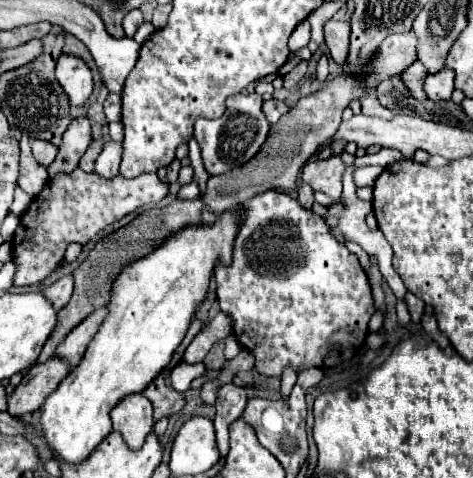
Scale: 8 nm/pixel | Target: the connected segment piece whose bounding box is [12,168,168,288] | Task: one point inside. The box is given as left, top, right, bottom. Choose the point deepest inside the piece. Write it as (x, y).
(74, 207)

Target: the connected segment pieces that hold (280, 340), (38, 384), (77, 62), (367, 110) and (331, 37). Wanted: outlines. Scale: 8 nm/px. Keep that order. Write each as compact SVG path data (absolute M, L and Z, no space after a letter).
M270 190L270 192L264 192L264 194L258 194L254 196L252 200L248 200L244 204L244 224L240 226L240 234L236 236L236 242L234 242L234 260L230 266L218 266L216 272L216 292L218 292L218 304L220 304L220 310L232 318L232 330L234 330L234 336L236 340L240 342L242 348L250 350L252 356L254 356L254 368L264 374L264 376L274 376L274 378L280 378L282 376L282 370L286 366L292 366L296 372L302 372L304 368L334 368L346 360L350 360L356 352L360 352L360 348L366 344L366 336L368 336L368 322L370 322L370 316L374 314L374 300L372 300L372 288L368 284L368 276L366 272L362 270L358 258L344 246L340 244L334 236L332 236L332 228L326 224L326 220L318 214L314 214L312 210L306 210L298 200L294 200L290 194L286 192L276 192L276 190Z
M50 358L44 364L34 364L8 398L6 412L10 416L20 418L24 414L40 410L46 396L50 396L58 388L58 384L66 378L66 374L68 364L64 364L64 360L60 358Z
M60 54L56 64L56 78L68 94L72 106L80 106L92 94L92 72L80 56Z
M370 92L368 96L364 96L364 98L360 100L360 104L362 104L362 114L380 116L380 118L386 118L386 120L390 120L390 118L394 116L390 110L386 110L386 108L376 100L376 94L374 94L374 92Z
M328 20L324 26L324 38L326 38L326 46L330 50L330 56L334 58L336 64L344 66L346 58L348 58L348 50L350 50L350 26L348 22L336 22L336 20Z

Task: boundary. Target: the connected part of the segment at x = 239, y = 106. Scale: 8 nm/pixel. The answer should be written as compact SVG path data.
M236 94L228 98L228 106L222 118L196 120L194 138L202 150L202 162L210 176L224 174L244 162L248 162L264 144L268 136L268 120L262 111L263 98L260 94Z

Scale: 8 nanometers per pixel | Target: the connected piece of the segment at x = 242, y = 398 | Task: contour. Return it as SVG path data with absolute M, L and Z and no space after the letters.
M226 384L218 390L218 400L216 400L216 418L214 424L218 428L218 448L220 456L226 458L228 454L228 426L242 416L246 408L246 390L238 388L234 384Z

